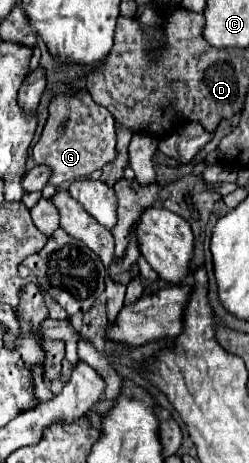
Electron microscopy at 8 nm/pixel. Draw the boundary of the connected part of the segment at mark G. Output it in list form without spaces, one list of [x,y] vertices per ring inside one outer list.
[[[87,92],[71,98],[57,96],[55,102],[51,102],[43,134],[33,146],[35,164],[47,164],[53,170],[49,184],[59,188],[65,182],[89,176],[93,170],[101,170],[117,156],[119,152],[115,136],[115,118],[107,108],[93,102]]]

